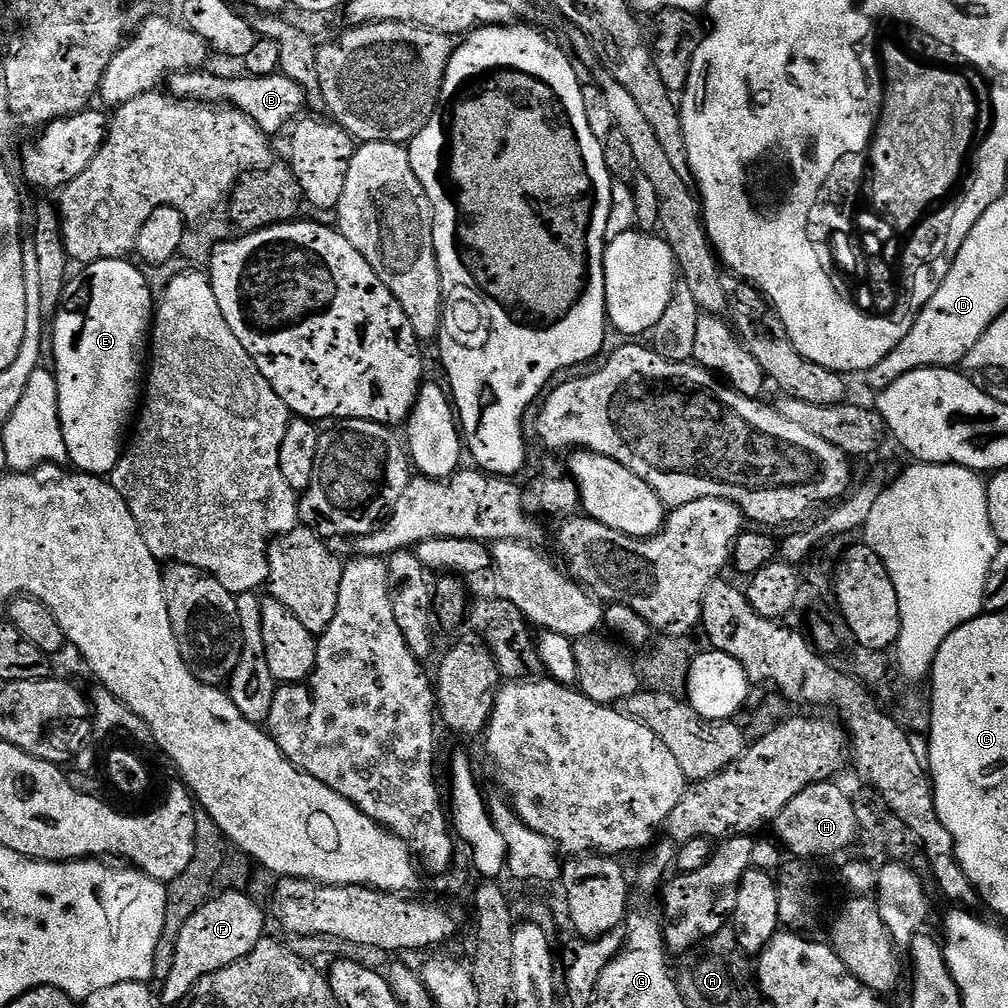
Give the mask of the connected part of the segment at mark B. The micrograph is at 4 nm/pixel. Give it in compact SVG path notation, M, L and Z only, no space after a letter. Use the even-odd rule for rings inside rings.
M208 71L174 72L166 81L167 91L178 100L195 100L198 104L217 106L229 104L247 114L270 138L275 137L275 132L282 131L284 127L287 129L301 115L299 112L305 111L306 94L294 80L286 78L283 74L274 76L239 74L240 76L232 76L227 80L224 76L215 76Z

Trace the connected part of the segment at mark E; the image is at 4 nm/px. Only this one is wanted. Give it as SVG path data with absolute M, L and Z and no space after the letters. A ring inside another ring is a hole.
M128 258L119 260L99 260L93 264L81 267L80 273L73 275L64 287L64 293L60 299L60 308L50 324L50 344L52 340L52 356L56 359L54 371L56 385L58 386L58 414L62 426L62 438L66 442L68 459L73 469L88 473L89 476L107 477L115 470L120 455L126 450L126 433L133 423L138 412L138 405L142 400L142 377L146 372L146 357L150 352L150 329L154 319L154 293L148 288L148 277L139 268L132 265Z

